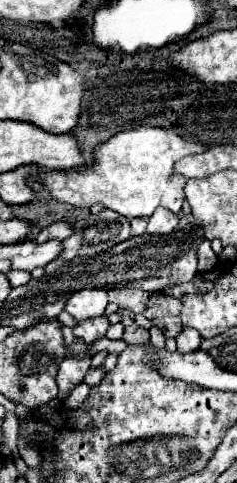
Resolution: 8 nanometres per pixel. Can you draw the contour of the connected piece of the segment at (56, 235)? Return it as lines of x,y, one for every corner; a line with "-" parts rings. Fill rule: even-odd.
61,220
61,222
55,222
55,224
47,226
45,230
41,230
41,234
37,236
37,242
43,244
43,242
47,242
47,240
65,240
65,238
71,236
71,226
73,226
73,224
63,222
63,220

